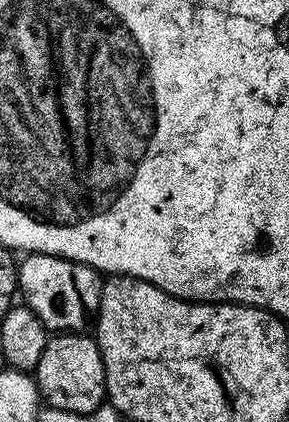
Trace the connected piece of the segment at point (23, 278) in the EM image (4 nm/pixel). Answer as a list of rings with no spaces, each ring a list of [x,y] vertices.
[[[29,253],[22,259],[17,265],[18,292],[48,331],[81,333],[98,318],[103,287],[100,274],[91,266],[44,253]]]

